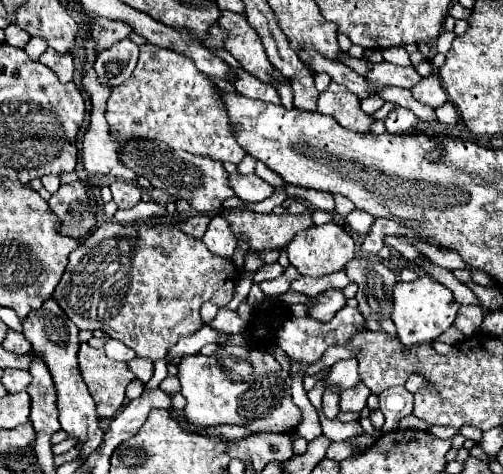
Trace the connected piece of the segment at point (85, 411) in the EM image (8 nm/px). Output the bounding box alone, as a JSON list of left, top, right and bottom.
[21,298,103,458]

